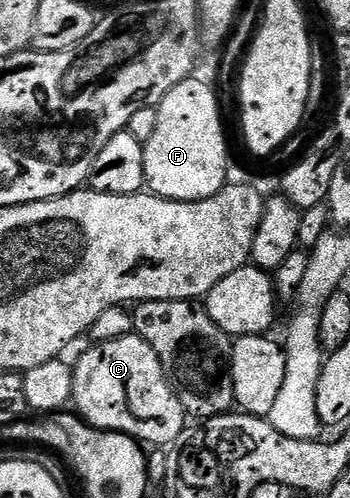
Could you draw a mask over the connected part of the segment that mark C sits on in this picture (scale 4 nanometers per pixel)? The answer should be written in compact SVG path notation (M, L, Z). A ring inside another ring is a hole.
M135 333L89 347L74 362L71 405L75 413L100 430L119 430L141 443L153 442L156 448L171 446L186 429L186 415L154 348Z

